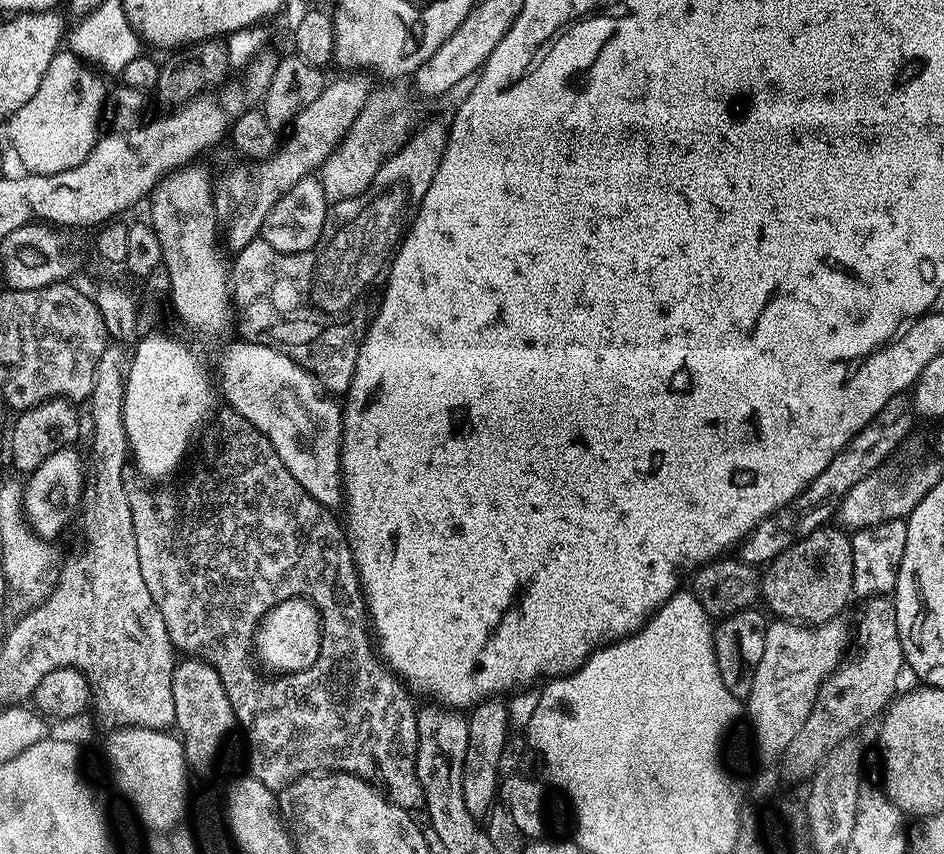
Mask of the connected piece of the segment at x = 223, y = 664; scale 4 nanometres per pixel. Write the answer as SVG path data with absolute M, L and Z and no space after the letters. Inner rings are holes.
M227 406L221 408L216 421L212 425L211 423L207 425L207 428L209 427L208 436L200 440L200 461L193 466L192 473L181 484L176 484L173 488L168 484L162 485L161 488L134 488L134 486L128 488L130 518L134 522L134 542L138 542L138 567L142 570L146 590L150 590L150 598L161 611L172 645L181 653L184 651L184 654L189 657L209 664L218 674L222 686L228 684L227 692L232 692L230 706L236 704L233 708L234 714L240 712L239 718L236 719L239 731L244 731L244 736L248 739L247 771L271 792L279 793L280 789L303 776L344 772L347 776L357 776L359 780L365 780L373 786L384 784L383 791L391 804L397 804L400 808L409 810L416 810L416 807L419 809L424 802L424 791L418 782L416 773L416 717L418 712L416 708L412 709L412 704L408 701L409 695L405 692L401 681L378 663L373 647L370 645L369 635L367 638L364 634L364 628L366 632L366 608L362 603L362 593L358 587L357 577L354 575L354 565L345 533L342 531L341 521L339 524L328 513L331 511L320 505L292 477L290 470L286 470L282 458L278 458L274 446L253 424L246 422L246 418L239 416L233 408ZM278 608L312 608L316 612L316 624L302 624L302 626L308 626L308 632L290 636L294 642L294 644L288 644L290 646L290 656L288 656L290 666L276 666L268 662L268 658L264 658L262 654L264 648L260 648L264 640L268 638L268 632L272 632L270 628L264 634L262 626L268 626L268 624L276 626ZM272 612L274 612L274 620L268 618Z

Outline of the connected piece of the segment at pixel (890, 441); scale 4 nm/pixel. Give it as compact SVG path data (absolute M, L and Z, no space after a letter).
M901 394L890 397L886 406L882 406L882 410L874 414L868 425L845 448L838 450L838 454L834 454L830 466L826 466L826 470L822 470L822 474L814 478L809 488L801 492L791 504L781 508L776 515L768 516L762 522L758 522L752 535L744 537L738 548L739 559L753 566L767 566L774 558L778 558L778 554L785 552L792 544L797 544L804 536L809 536L815 528L827 525L828 515L831 512L833 515L840 499L851 488L858 486L862 478L866 478L866 474L878 470L878 466L884 464L885 460L909 439L908 427L915 420L918 420L918 416L913 409L911 395Z

